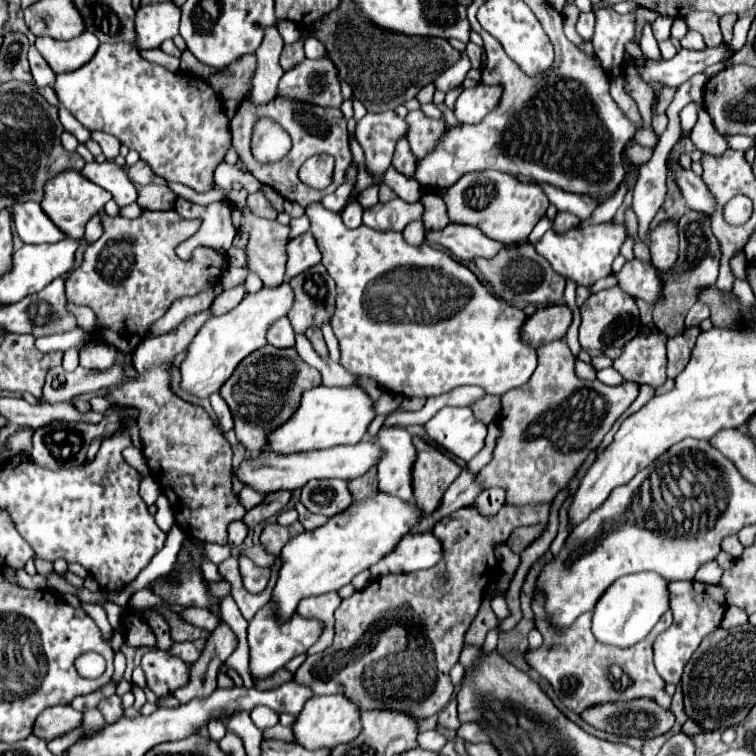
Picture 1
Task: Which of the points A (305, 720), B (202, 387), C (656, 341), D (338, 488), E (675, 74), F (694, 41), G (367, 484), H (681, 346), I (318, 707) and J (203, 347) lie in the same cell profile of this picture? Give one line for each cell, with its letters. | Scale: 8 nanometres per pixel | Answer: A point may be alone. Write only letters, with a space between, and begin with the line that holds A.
A I
B J
C
D
E
F
G
H

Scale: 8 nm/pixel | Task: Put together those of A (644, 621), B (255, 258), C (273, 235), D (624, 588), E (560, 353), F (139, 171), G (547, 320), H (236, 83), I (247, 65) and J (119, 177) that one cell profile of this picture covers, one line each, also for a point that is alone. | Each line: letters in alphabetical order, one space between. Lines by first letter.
A D
B C
E
F
G
H I
J

